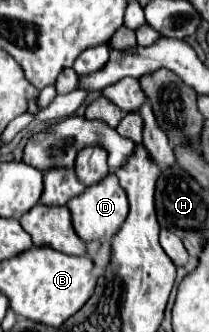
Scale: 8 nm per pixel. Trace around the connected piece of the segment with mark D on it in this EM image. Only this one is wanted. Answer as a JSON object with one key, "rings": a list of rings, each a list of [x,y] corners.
{"rings":[[[112,173],[102,183],[94,183],[94,187],[86,187],[82,195],[76,195],[70,199],[68,209],[72,213],[72,223],[82,241],[92,241],[92,239],[110,239],[118,227],[124,223],[128,215],[128,203],[126,203],[126,191],[122,191],[118,177]]]}

